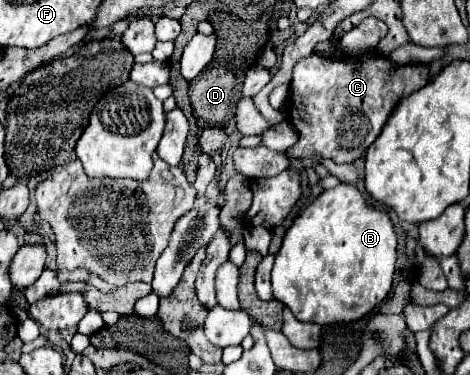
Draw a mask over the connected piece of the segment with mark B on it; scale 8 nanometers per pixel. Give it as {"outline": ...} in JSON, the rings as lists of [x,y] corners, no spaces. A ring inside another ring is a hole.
{"outline":[[[350,183],[322,191],[286,231],[274,259],[272,289],[296,319],[318,325],[350,323],[386,299],[396,269],[396,233],[390,215],[372,207]]]}

